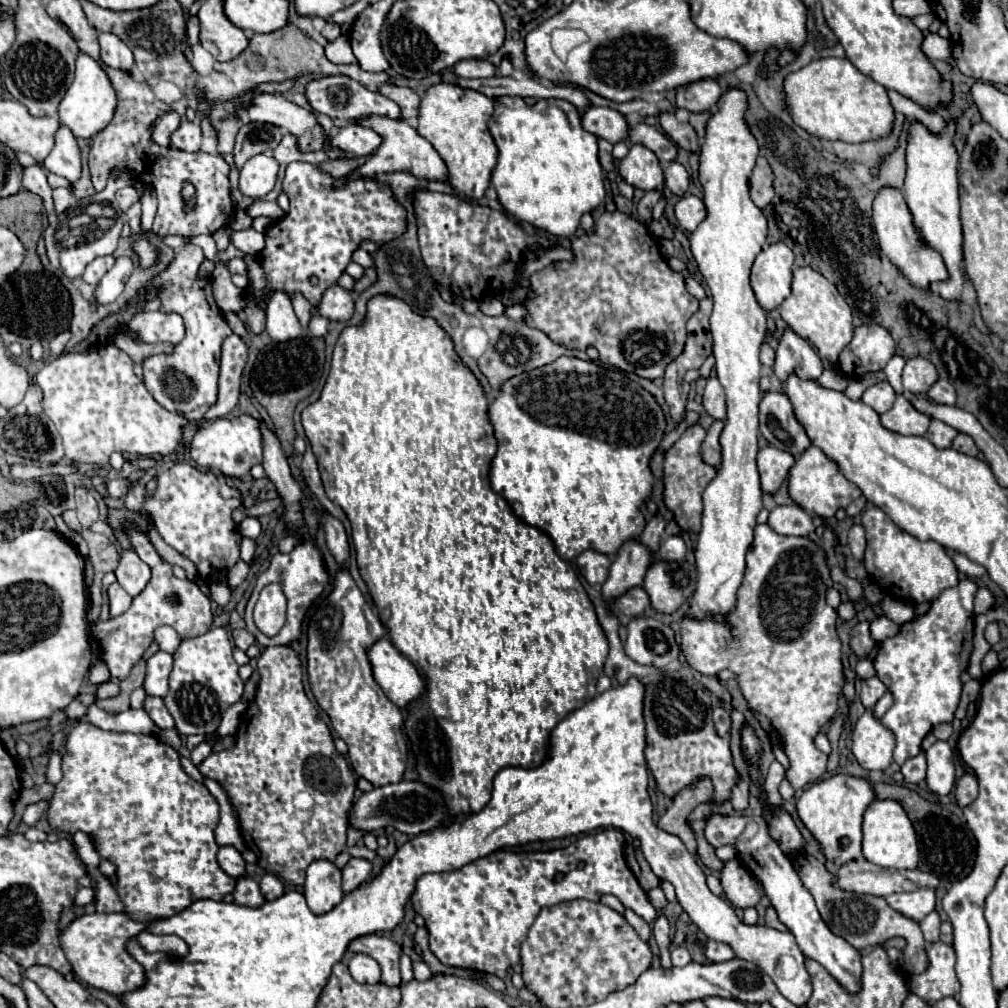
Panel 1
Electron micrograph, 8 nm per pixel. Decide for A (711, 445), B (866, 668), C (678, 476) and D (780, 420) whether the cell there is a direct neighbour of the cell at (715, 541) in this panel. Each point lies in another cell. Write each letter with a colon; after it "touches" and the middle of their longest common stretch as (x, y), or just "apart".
A: touches (719, 443)
B: apart
C: touches (702, 499)
D: touches (758, 416)

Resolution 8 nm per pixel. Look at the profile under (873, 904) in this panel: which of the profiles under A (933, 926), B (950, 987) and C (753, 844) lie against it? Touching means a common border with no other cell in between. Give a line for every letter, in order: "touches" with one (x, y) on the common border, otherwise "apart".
A: touches (922, 933)
B: touches (927, 962)
C: touches (819, 910)

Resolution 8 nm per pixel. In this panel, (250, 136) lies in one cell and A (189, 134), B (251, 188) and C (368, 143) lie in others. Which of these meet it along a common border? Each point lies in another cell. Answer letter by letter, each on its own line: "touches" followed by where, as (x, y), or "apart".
A: apart
B: touches (254, 155)
C: apart

